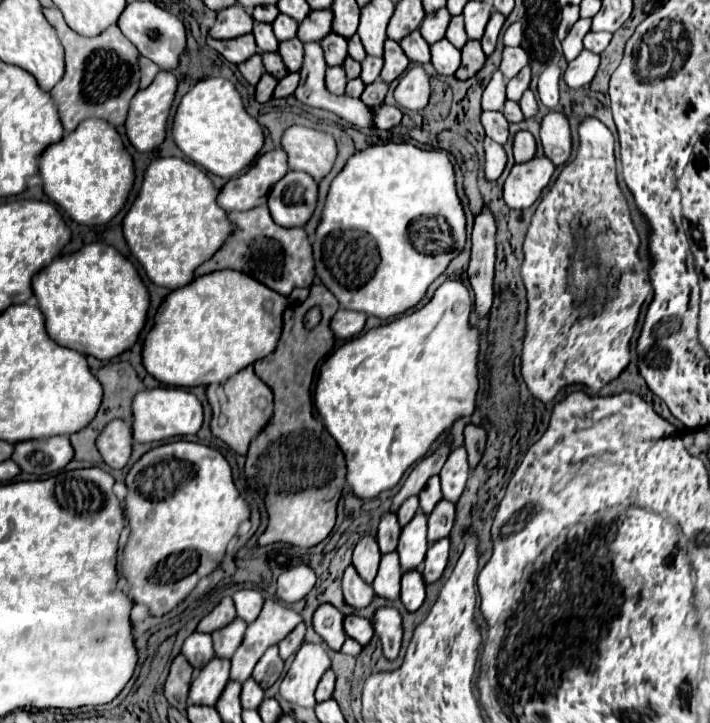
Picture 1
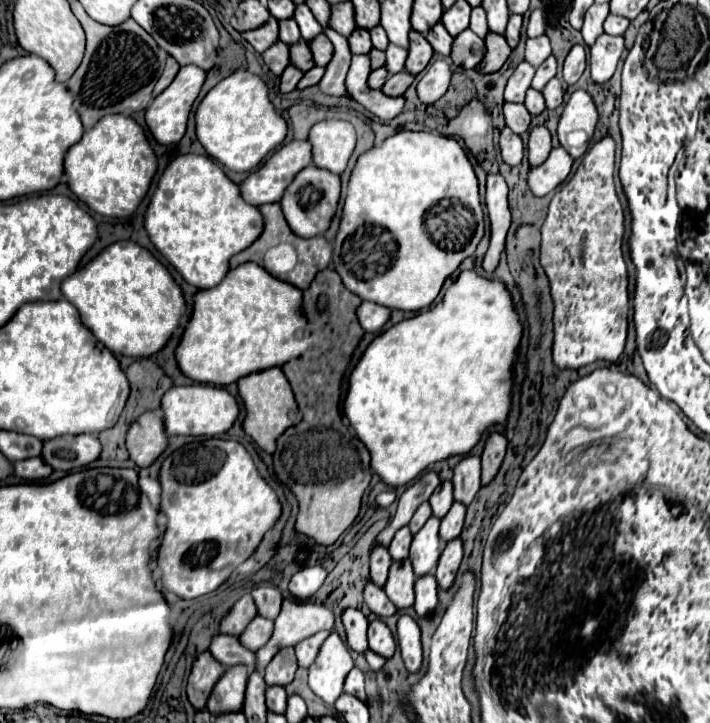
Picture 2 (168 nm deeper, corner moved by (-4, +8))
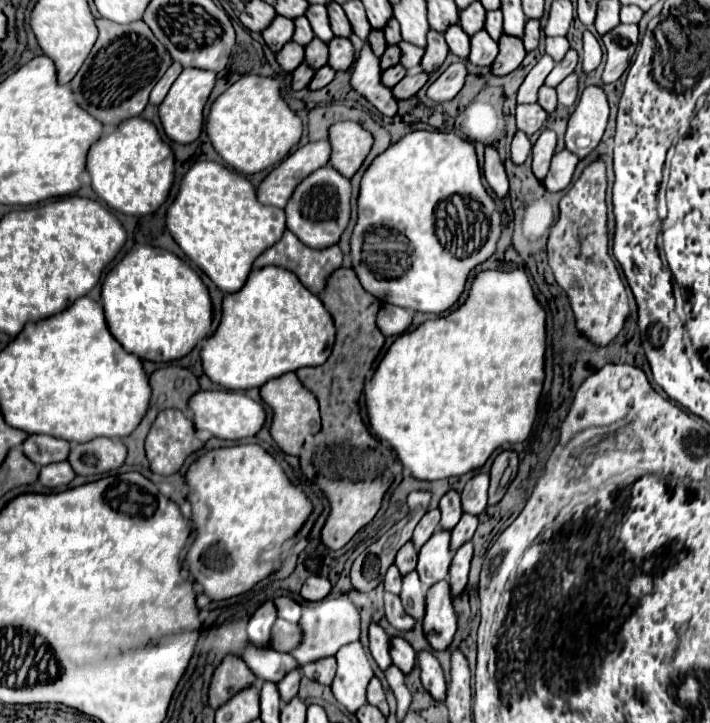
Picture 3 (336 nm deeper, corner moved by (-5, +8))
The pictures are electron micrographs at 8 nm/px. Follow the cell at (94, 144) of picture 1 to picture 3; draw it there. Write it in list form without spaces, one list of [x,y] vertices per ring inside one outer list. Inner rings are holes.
[[[128,118],[90,146],[86,170],[92,180],[92,190],[112,210],[130,216],[144,216],[158,210],[170,192],[174,180],[174,154],[152,122],[144,118]]]

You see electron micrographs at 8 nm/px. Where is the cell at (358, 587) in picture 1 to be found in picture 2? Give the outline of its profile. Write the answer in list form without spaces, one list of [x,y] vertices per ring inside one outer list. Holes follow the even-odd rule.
[[[369,582],[369,584],[365,586],[365,602],[367,602],[367,606],[369,606],[377,616],[381,616],[381,618],[397,614],[397,608],[395,608],[395,606],[391,604],[391,600],[385,596],[385,590],[379,588],[379,586],[375,586],[373,582]]]

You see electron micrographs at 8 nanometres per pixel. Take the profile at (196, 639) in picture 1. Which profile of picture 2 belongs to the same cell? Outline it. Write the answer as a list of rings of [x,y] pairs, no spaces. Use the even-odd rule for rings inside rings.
[[[219,634],[213,642],[211,642],[211,654],[221,660],[221,664],[225,664],[225,668],[229,666],[237,666],[243,664],[247,666],[251,672],[257,670],[257,662],[255,662],[255,652],[241,646],[239,638],[235,636],[227,636],[227,634]]]

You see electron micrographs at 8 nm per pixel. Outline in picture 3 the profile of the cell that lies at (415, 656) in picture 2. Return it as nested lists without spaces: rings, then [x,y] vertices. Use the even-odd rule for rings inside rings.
[[[420,650],[420,652],[416,652],[416,664],[420,666],[422,686],[424,686],[436,700],[442,700],[442,696],[444,696],[444,692],[446,692],[446,680],[444,680],[444,674],[442,674],[442,668],[440,668],[438,660],[432,656],[432,652]]]

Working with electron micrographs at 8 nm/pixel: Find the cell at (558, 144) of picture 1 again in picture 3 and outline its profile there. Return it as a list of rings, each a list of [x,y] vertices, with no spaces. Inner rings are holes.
[[[588,86],[580,94],[574,114],[568,120],[566,148],[578,158],[588,156],[600,142],[608,122],[608,100],[600,86]]]

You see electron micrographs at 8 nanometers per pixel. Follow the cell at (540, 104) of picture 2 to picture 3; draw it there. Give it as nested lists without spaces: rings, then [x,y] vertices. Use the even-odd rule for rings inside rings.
[[[542,86],[538,90],[538,104],[546,110],[546,112],[554,112],[556,108],[556,90],[554,88],[548,88],[548,86]]]

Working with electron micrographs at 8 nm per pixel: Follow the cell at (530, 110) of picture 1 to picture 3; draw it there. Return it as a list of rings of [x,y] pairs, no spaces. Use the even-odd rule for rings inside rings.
[[[576,74],[566,76],[566,78],[556,86],[556,92],[558,92],[558,104],[562,104],[562,106],[572,106],[572,104],[576,102],[576,96],[578,96],[578,76],[576,76]]]

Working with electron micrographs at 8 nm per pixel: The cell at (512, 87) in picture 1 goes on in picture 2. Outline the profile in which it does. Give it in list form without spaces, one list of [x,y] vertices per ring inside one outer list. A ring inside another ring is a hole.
[[[549,56],[549,58],[537,68],[537,74],[535,74],[531,86],[533,86],[535,90],[541,90],[555,74],[557,74],[557,58],[555,58],[555,56]]]

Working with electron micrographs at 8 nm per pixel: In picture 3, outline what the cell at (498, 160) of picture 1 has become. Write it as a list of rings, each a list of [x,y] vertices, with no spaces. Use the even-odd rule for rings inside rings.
[[[516,132],[514,134],[514,140],[512,140],[512,146],[510,146],[510,156],[512,156],[512,162],[514,164],[522,164],[528,154],[530,154],[530,140],[524,132]]]

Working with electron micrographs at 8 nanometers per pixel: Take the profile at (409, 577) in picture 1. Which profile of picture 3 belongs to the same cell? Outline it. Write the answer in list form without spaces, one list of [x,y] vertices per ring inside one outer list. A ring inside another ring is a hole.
[[[440,580],[426,594],[424,634],[434,650],[444,650],[452,642],[454,630],[456,630],[456,614],[452,608],[448,580]]]

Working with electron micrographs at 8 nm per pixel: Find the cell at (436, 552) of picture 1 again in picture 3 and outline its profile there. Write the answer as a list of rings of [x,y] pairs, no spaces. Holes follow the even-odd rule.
[[[466,542],[458,548],[458,552],[454,554],[454,560],[450,564],[450,572],[448,572],[448,582],[450,582],[450,590],[452,596],[458,596],[466,582],[468,582],[468,570],[470,570],[470,560],[472,560],[472,542]]]

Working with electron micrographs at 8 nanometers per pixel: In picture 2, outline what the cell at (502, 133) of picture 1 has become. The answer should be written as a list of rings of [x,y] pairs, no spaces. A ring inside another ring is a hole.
[[[507,102],[507,104],[503,106],[503,112],[505,112],[505,122],[507,122],[507,126],[509,126],[513,132],[523,134],[523,132],[529,130],[533,116],[531,116],[529,110],[525,108],[525,104],[511,104],[511,102]]]

